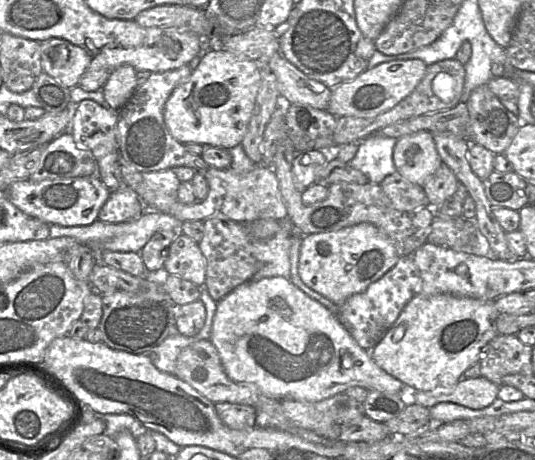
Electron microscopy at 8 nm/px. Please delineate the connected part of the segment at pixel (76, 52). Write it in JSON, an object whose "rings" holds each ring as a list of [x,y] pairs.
{"rings":[[[51,38],[40,42],[42,70],[67,88],[78,85],[92,57],[80,46]]]}

